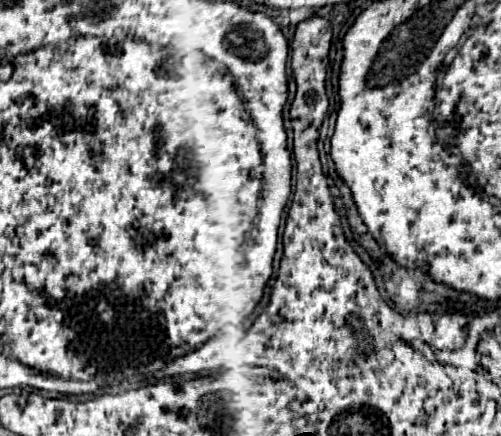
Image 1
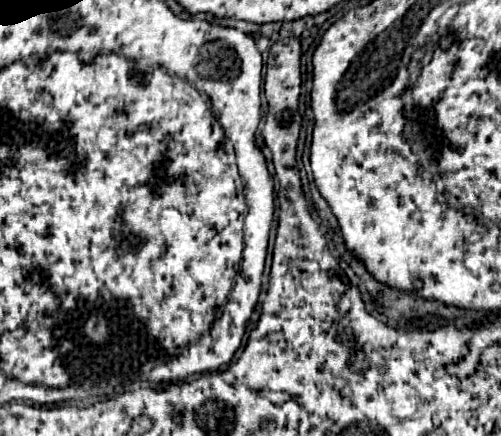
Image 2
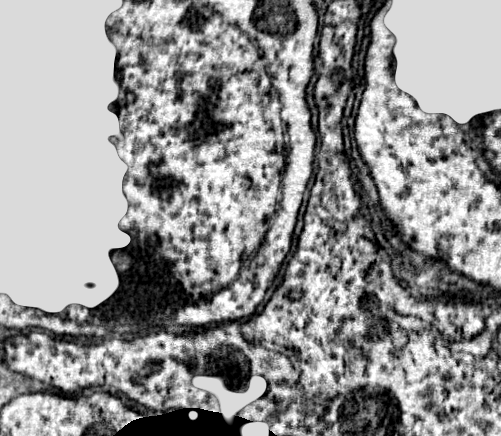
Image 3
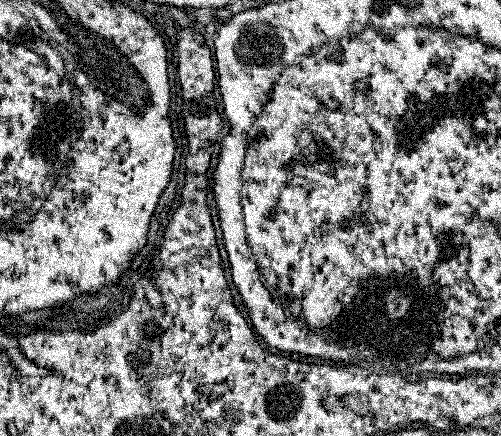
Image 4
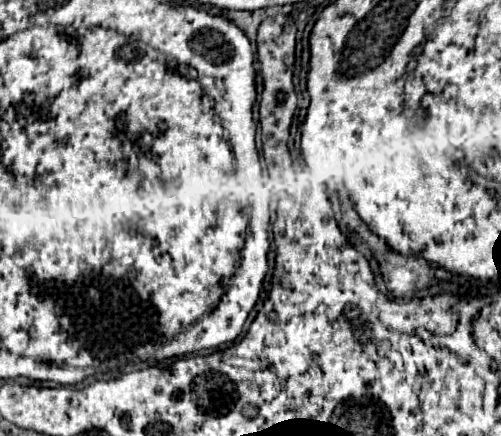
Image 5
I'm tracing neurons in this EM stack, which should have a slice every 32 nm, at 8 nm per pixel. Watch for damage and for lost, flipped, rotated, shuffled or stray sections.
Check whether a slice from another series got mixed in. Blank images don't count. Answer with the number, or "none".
none

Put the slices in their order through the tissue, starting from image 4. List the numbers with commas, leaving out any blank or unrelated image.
4, 2, 3, 1, 5

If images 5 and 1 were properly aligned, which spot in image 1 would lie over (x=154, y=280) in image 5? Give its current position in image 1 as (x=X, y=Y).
(x=165, y=299)

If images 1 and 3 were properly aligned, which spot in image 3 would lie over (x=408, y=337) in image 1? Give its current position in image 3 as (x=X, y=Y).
(x=424, y=322)

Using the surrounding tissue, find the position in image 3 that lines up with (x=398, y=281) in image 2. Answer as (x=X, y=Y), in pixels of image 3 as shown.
(x=425, y=254)

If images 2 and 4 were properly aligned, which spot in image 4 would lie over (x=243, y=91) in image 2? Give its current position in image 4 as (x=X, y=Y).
(x=234, y=79)

